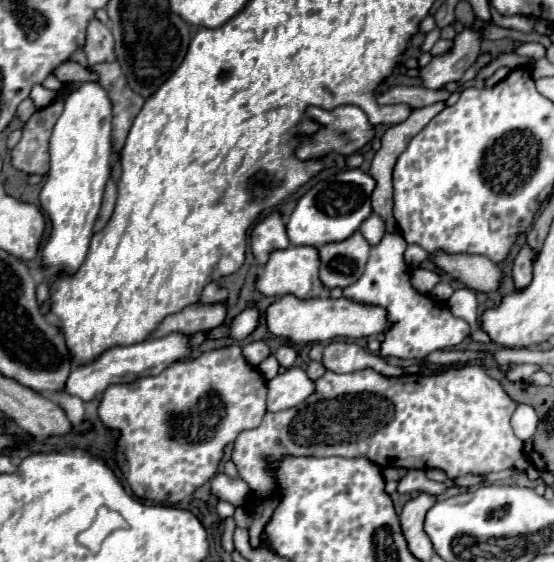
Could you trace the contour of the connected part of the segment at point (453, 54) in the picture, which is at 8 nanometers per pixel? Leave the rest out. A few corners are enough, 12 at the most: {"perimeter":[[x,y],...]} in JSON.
{"perimeter":[[476,21],[418,71],[422,87],[458,81],[480,51]]}

